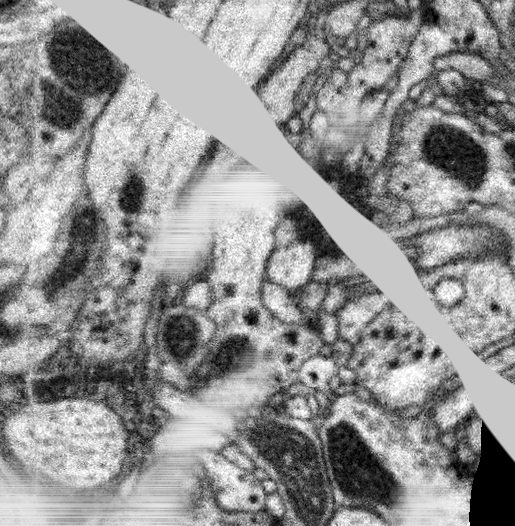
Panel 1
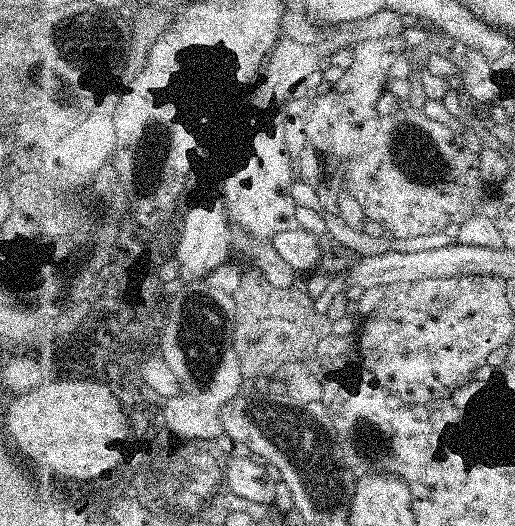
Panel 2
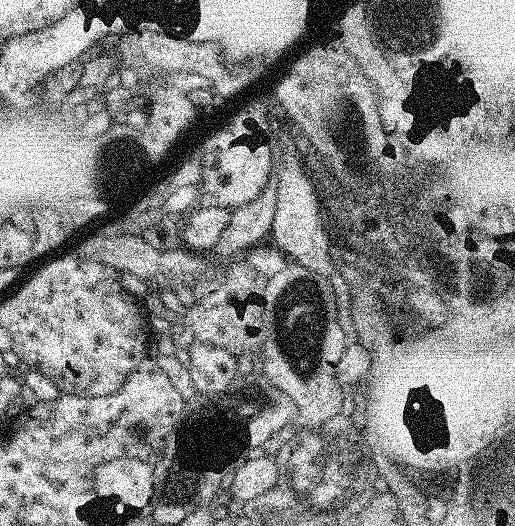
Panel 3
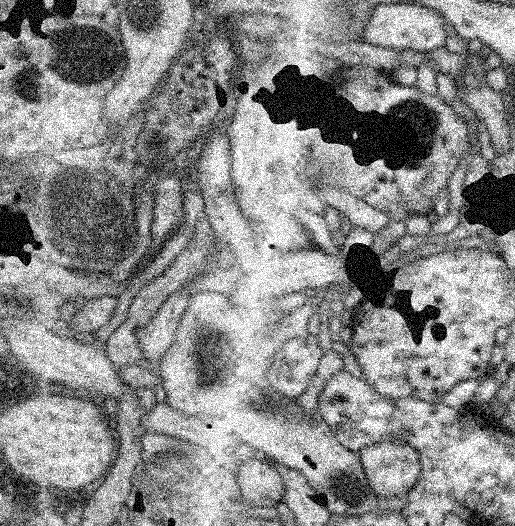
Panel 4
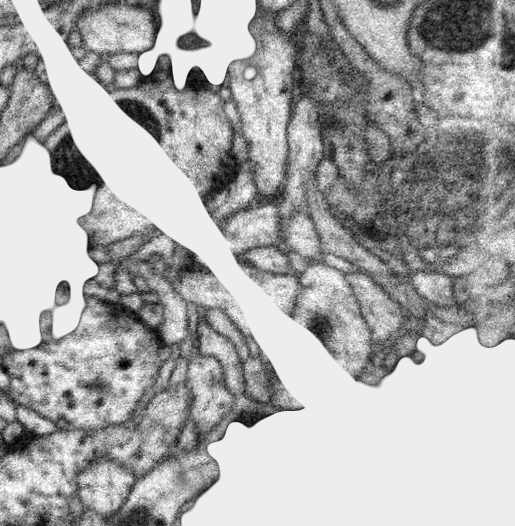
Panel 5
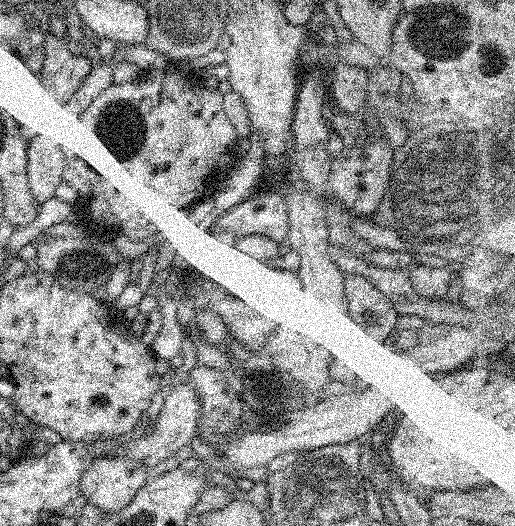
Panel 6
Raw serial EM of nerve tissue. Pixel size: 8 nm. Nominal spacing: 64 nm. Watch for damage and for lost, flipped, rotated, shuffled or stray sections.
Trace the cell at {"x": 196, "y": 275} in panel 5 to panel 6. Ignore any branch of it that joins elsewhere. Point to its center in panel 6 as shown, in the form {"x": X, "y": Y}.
{"x": 252, "y": 321}

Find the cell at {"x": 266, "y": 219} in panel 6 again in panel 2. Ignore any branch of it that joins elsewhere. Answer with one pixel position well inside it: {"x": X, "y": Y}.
{"x": 302, "y": 249}

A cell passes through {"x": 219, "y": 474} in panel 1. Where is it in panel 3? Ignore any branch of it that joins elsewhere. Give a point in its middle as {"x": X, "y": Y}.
{"x": 256, "y": 476}

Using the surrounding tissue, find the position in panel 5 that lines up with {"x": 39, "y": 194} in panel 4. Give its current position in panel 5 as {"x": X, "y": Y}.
{"x": 496, "y": 166}

